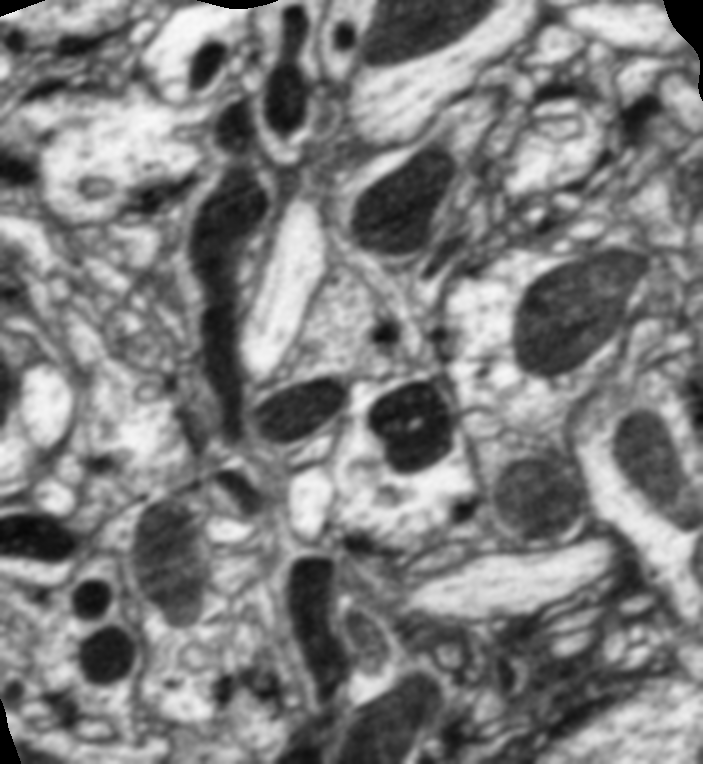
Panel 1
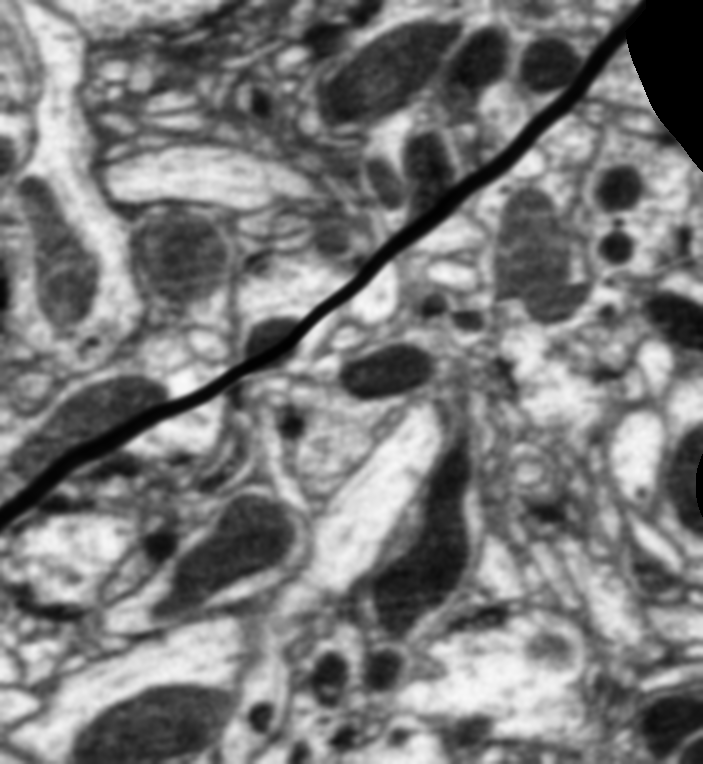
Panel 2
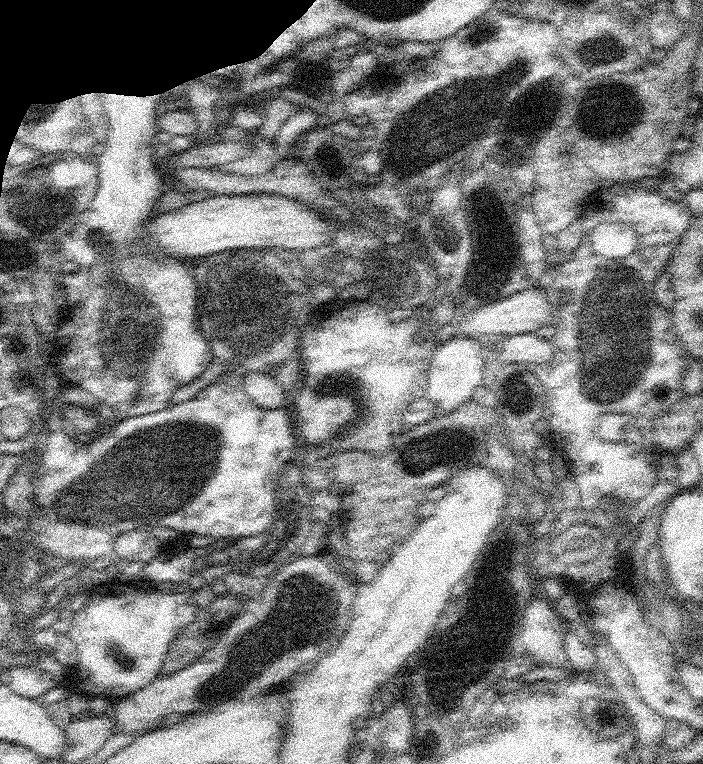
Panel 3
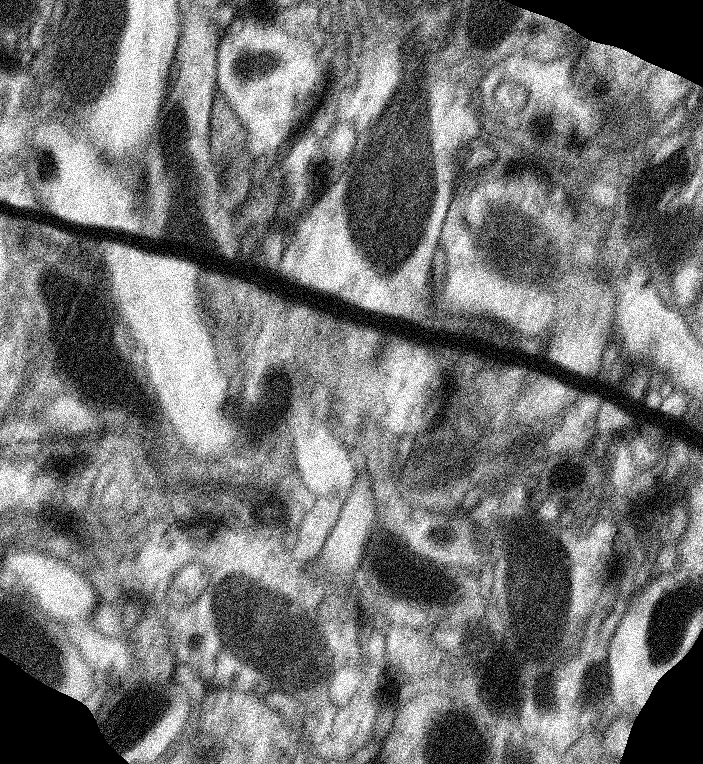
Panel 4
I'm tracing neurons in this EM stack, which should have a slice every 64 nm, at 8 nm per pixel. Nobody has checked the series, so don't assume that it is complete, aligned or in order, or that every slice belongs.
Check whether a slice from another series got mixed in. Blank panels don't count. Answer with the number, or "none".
none

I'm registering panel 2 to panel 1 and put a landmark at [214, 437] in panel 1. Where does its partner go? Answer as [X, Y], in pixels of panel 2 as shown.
[482, 366]

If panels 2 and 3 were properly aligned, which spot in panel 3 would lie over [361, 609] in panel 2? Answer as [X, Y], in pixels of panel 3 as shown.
[410, 681]

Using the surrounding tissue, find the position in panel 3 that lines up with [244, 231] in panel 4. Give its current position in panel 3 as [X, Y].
[254, 579]

